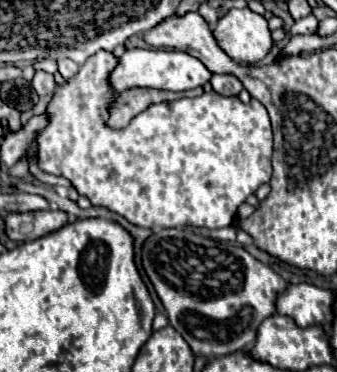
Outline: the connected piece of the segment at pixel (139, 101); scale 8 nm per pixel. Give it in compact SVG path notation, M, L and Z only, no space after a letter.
M131 88L117 96L117 106L111 108L109 126L111 128L125 128L137 114L141 114L147 106L157 102L169 102L181 98L183 92L165 92L165 90L151 90L151 88Z

